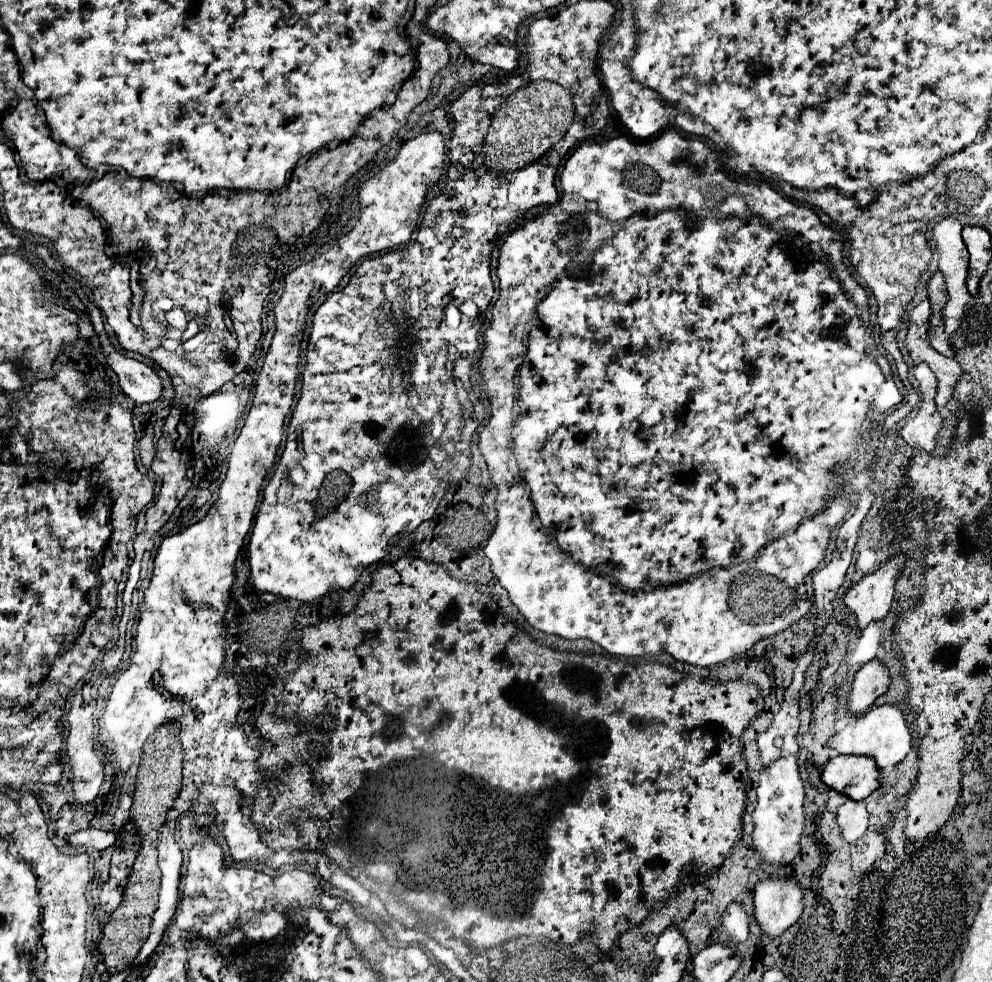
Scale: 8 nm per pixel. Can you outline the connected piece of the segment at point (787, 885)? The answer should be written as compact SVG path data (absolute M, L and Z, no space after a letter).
M769 878L755 886L755 914L759 928L769 938L781 936L803 912L803 892L795 880Z

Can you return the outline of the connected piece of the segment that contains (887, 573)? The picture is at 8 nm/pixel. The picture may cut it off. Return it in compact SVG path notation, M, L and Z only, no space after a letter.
M893 556L877 572L867 574L861 582L847 590L843 604L855 614L857 630L865 630L871 622L879 622L887 616L893 602L895 580L903 568L903 562L903 556Z

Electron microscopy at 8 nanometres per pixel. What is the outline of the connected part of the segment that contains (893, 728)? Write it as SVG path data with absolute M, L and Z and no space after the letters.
M885 704L885 706L877 706L877 708L867 710L867 714L857 716L851 724L847 724L841 732L837 732L829 740L829 746L837 754L869 756L869 758L875 760L879 770L885 770L889 766L899 764L909 754L909 750L911 750L911 734L909 734L909 728L907 728L899 708Z

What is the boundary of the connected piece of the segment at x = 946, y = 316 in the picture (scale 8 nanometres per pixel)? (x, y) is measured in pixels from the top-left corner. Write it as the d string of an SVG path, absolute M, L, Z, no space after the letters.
M947 216L941 222L937 222L931 230L931 244L935 246L935 252L939 254L939 270L945 276L945 286L947 286L947 304L943 308L943 322L945 322L945 334L951 334L957 330L957 324L961 320L963 308L969 302L969 292L965 288L965 276L967 276L967 252L965 252L965 244L961 240L961 222Z

